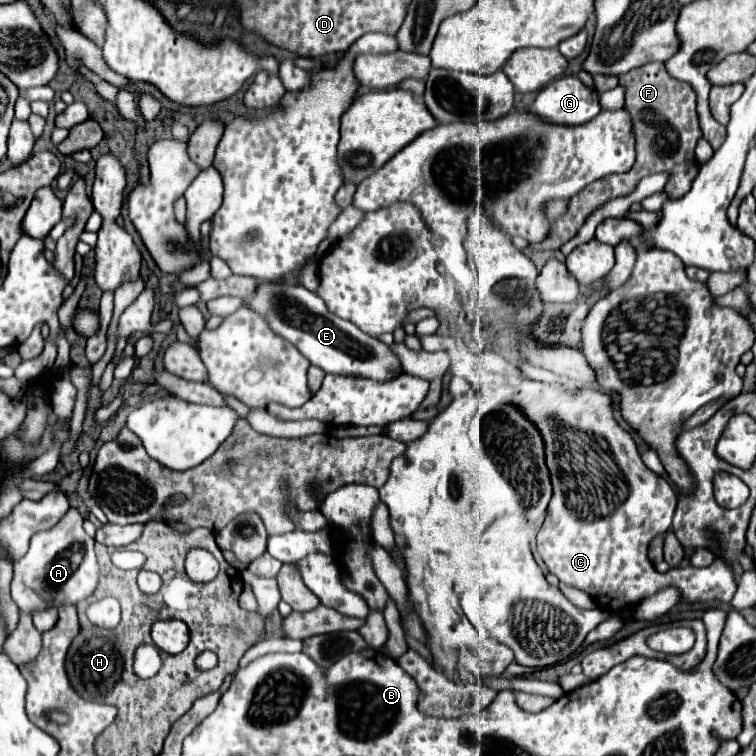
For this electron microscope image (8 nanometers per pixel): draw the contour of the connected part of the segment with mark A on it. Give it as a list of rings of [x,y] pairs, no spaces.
[[[71,507],[53,529],[33,535],[29,551],[13,565],[15,575],[11,581],[11,599],[19,611],[33,615],[65,603],[77,605],[93,595],[101,573],[93,543],[95,541],[83,531],[83,517],[75,507]]]

